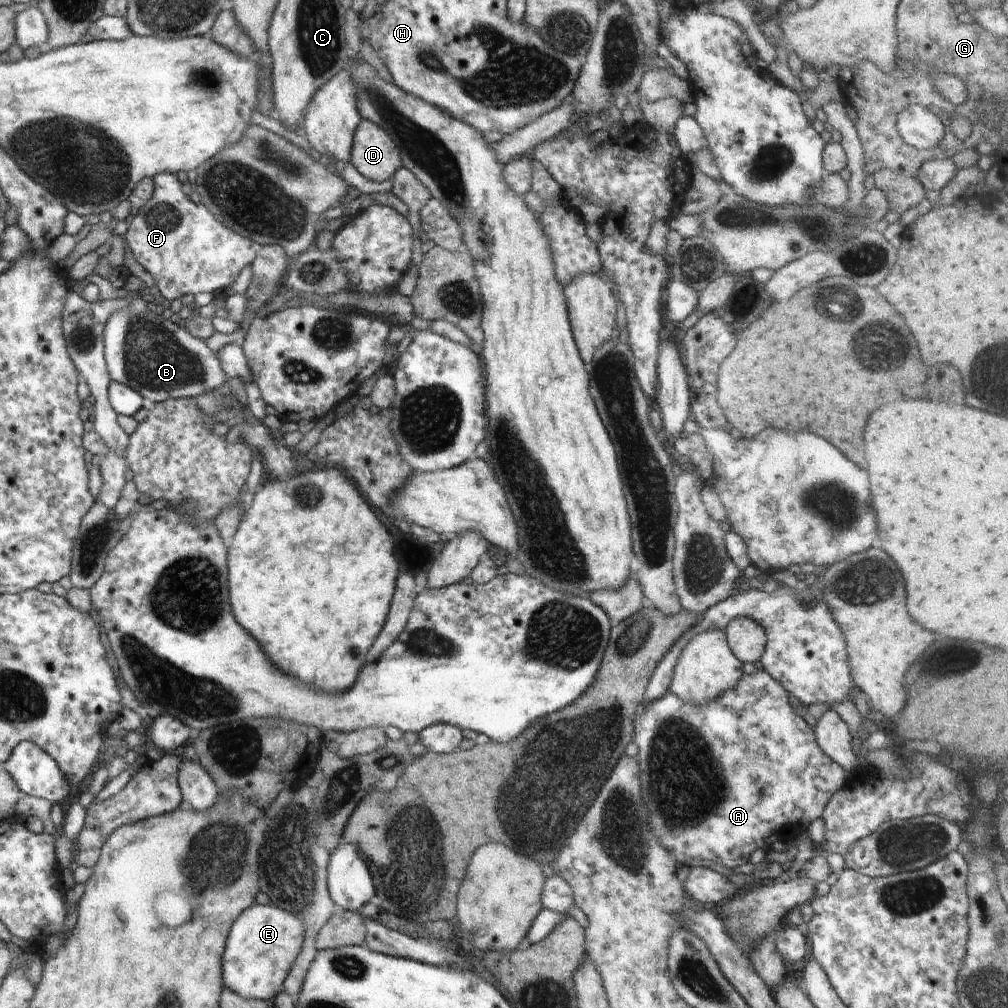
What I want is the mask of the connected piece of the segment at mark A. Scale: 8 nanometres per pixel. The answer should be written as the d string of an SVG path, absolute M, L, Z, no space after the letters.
M758 669L751 674L743 673L738 684L732 690L726 690L720 698L714 698L714 702L694 704L694 702L686 702L668 691L662 698L652 700L650 706L642 705L635 716L633 742L638 747L636 758L640 770L640 774L638 774L640 796L644 802L642 806L646 808L646 814L648 814L650 834L654 834L654 838L681 863L691 858L697 858L734 869L748 864L751 854L758 849L770 852L774 842L791 845L801 835L807 833L810 824L816 818L822 817L822 812L826 809L830 798L838 790L842 790L849 780L846 778L848 774L834 760L830 760L826 754L822 753L816 743L812 728L809 728L808 724L800 716L797 716L790 706L789 694L786 690L765 671Z

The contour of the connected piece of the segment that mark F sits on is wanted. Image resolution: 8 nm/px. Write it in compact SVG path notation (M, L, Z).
M160 173L153 177L154 192L152 198L136 212L134 220L129 224L126 241L138 264L150 273L156 283L153 292L162 300L175 301L187 294L198 293L222 295L239 276L242 269L255 260L257 249L254 242L242 234L236 234L222 225L222 222L210 213L204 204L195 204L190 196L182 191L182 182L171 173Z

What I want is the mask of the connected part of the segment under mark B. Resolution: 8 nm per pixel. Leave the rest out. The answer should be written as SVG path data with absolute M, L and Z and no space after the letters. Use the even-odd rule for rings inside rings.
M143 292L132 296L132 302L120 310L116 310L106 322L103 331L104 358L111 382L137 391L144 401L161 402L168 398L195 399L206 392L218 390L227 381L226 372L222 370L218 357L206 346L203 340L196 338L171 320L166 320L148 308L150 300L142 298Z

